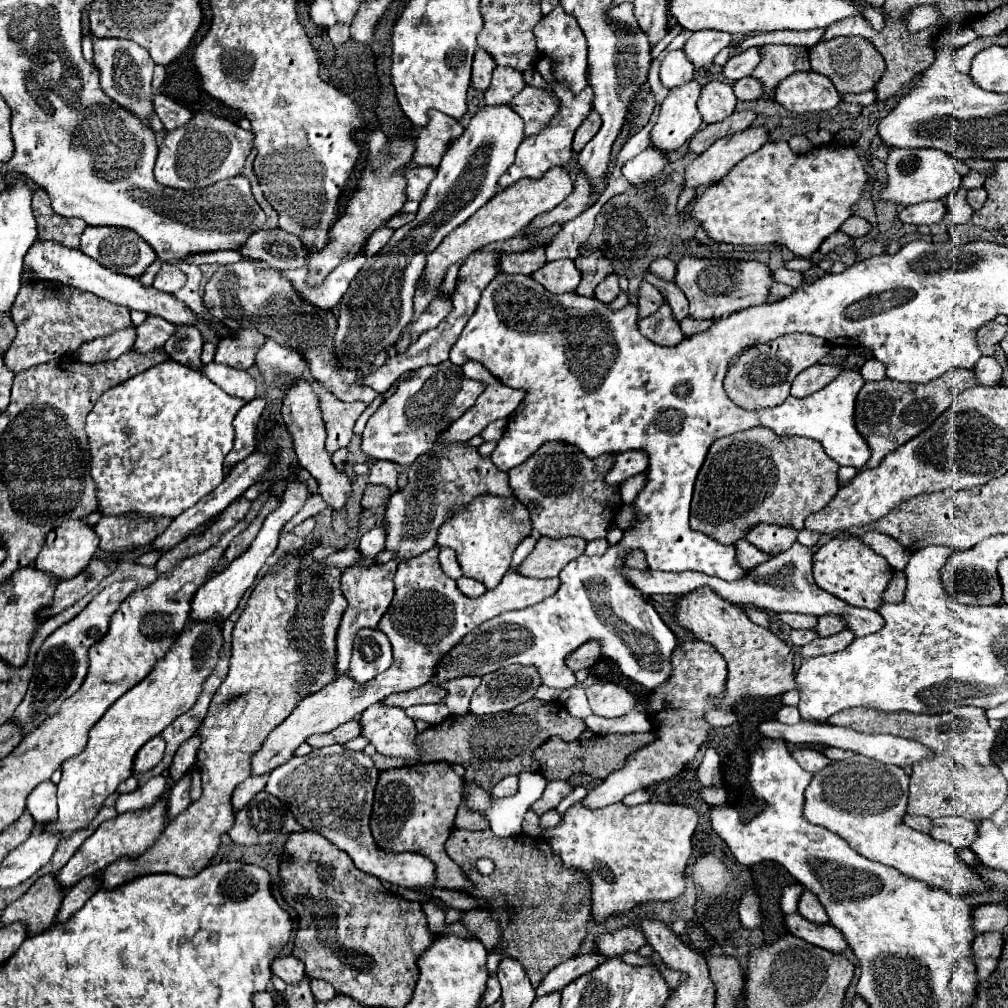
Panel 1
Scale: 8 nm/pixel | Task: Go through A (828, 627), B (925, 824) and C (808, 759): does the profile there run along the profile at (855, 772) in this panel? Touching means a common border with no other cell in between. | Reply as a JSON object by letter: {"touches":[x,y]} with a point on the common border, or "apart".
{"A":"apart","B":{"touches":[912,827]},"C":{"touches":[822,769]}}

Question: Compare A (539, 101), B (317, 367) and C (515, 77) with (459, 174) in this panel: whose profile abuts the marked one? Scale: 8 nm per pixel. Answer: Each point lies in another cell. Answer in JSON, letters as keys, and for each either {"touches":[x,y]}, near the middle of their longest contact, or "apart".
{"A":{"touches":[519,117]},"B":{"touches":[334,347]},"C":{"touches":[497,104]}}

